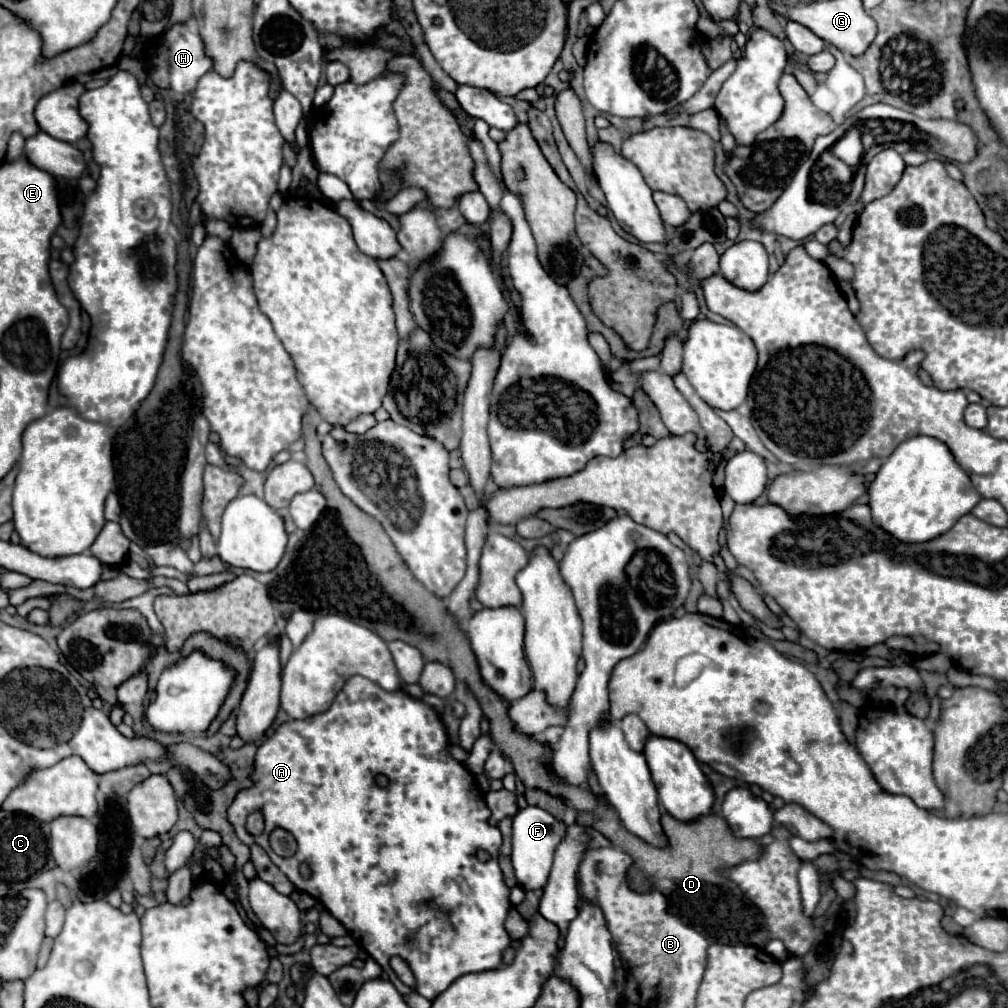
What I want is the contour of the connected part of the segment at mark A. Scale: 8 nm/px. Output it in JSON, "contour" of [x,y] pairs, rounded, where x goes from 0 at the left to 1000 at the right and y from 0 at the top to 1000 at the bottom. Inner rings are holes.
{"contour":[[[354,670],[342,678],[322,707],[281,717],[273,729],[255,743],[253,777],[249,783],[237,785],[225,805],[235,830],[245,838],[259,838],[297,884],[316,892],[322,902],[340,916],[346,928],[380,959],[398,987],[414,983],[424,991],[432,991],[457,967],[493,961],[499,941],[507,936],[499,920],[507,900],[505,880],[493,856],[497,824],[493,818],[485,816],[487,805],[473,779],[469,783],[469,769],[445,749],[443,741],[445,733],[441,721],[428,701],[400,686],[380,686],[370,676]],[[253,803],[259,803],[263,809],[263,822],[255,830],[243,822],[243,813]],[[275,820],[291,826],[295,834],[295,846],[291,850],[277,850],[269,844],[265,832]],[[477,844],[483,852],[475,850]],[[301,854],[309,860],[307,872],[301,872],[297,866]],[[424,916],[436,922],[432,924],[428,920],[422,924]],[[432,930],[436,930],[438,936],[432,936]],[[392,947],[402,951],[408,959],[412,981],[398,975],[386,959],[386,951]]]}

